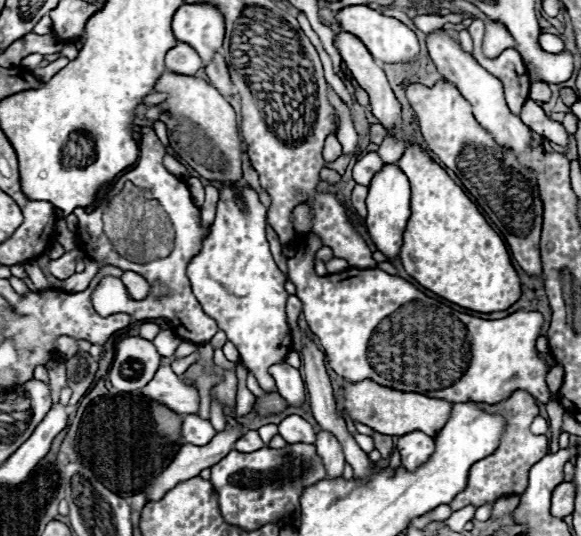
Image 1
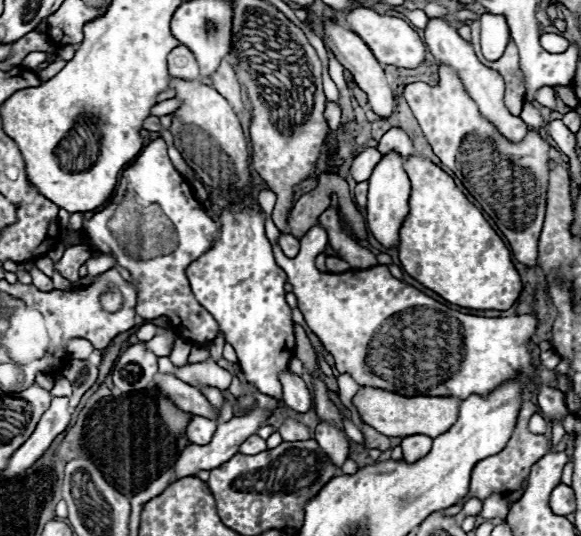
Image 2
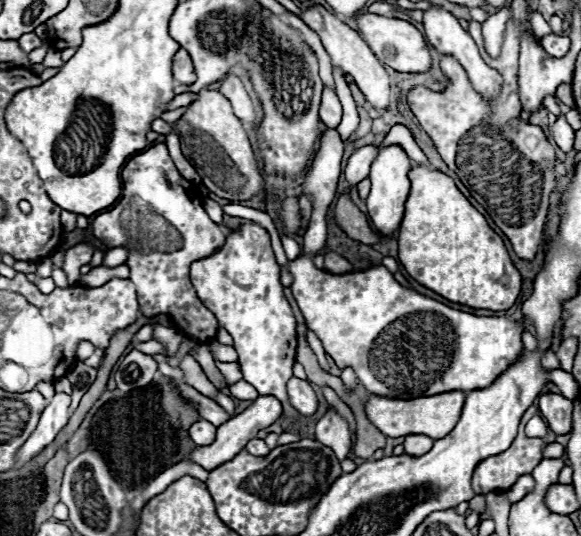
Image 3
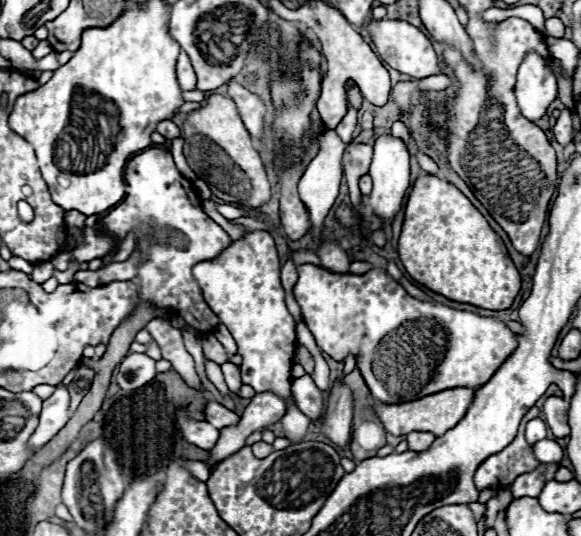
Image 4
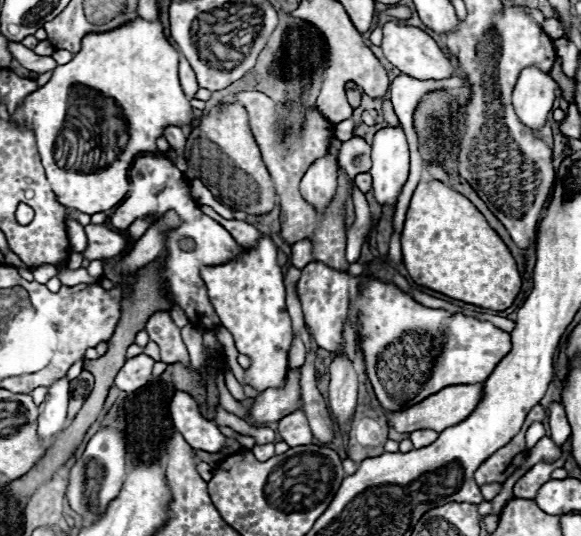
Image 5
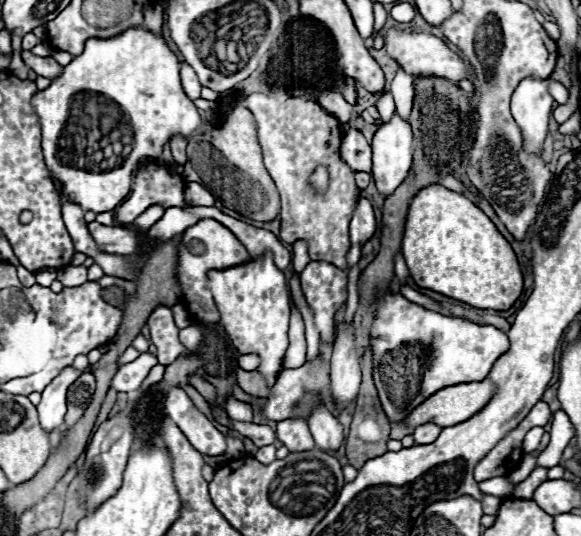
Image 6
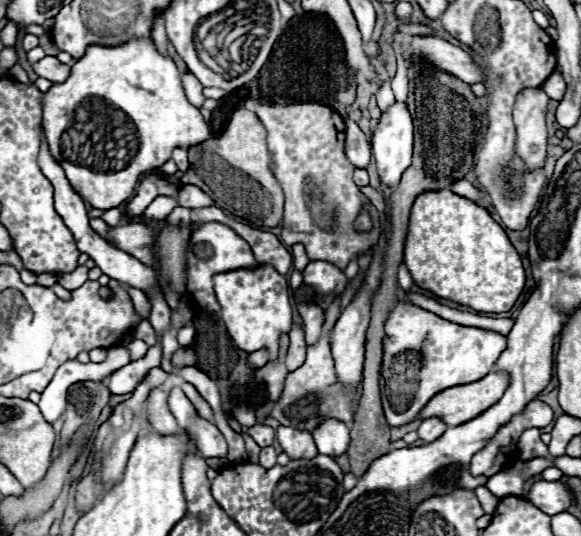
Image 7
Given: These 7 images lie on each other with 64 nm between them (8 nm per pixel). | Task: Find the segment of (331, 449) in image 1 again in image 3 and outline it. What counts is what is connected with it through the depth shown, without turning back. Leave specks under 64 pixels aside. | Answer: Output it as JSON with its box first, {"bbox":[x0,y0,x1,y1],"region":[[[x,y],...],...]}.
{"bbox":[316,410,352,462],"region":[[[336,410],[326,412],[318,420],[318,424],[316,424],[316,440],[322,442],[324,446],[332,448],[332,452],[336,454],[336,458],[340,462],[348,458],[348,452],[352,448],[352,438],[350,438],[350,432],[348,432],[348,424]]]}

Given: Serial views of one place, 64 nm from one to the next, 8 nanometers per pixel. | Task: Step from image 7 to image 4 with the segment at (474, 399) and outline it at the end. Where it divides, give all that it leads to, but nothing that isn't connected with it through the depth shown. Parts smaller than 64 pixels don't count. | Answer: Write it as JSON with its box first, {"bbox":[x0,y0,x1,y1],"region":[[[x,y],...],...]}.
{"bbox":[374,388,474,436],"region":[[[450,388],[450,390],[424,396],[420,400],[402,402],[402,404],[384,404],[376,400],[374,414],[382,422],[384,430],[392,436],[404,436],[410,432],[432,432],[434,436],[442,436],[442,432],[448,432],[450,428],[454,428],[454,424],[458,424],[458,420],[466,414],[472,396],[474,396],[472,388]]]}

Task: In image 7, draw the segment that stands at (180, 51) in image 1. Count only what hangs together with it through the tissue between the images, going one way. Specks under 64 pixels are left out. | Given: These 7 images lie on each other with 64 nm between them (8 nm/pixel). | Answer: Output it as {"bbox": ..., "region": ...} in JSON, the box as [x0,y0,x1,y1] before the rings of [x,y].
{"bbox":[182,70,206,106],"region":[[[186,70],[184,74],[182,74],[182,84],[184,84],[184,92],[186,92],[186,98],[194,104],[194,106],[202,106],[202,102],[206,100],[204,98],[204,94],[202,94],[202,84],[198,82],[198,78],[190,72],[190,70]]]}

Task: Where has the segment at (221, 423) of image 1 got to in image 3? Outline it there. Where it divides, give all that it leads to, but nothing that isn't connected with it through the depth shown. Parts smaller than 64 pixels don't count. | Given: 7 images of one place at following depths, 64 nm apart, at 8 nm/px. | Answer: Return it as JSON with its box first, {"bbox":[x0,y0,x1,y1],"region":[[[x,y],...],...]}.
{"bbox":[180,354,220,398],"region":[[[188,354],[188,356],[184,356],[184,360],[180,362],[180,368],[184,370],[184,382],[186,384],[190,384],[192,388],[196,388],[200,394],[204,394],[204,396],[208,396],[208,398],[216,398],[216,394],[220,392],[204,374],[202,374],[202,368],[200,368],[200,364]]]}

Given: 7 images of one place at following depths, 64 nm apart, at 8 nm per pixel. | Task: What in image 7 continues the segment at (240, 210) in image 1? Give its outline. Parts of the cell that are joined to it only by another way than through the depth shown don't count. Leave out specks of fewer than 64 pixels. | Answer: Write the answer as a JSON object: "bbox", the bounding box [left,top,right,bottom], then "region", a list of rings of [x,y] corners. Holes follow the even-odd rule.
{"bbox":[214,264,318,458],"region":[[[260,264],[256,268],[240,268],[216,274],[214,292],[222,308],[222,320],[234,344],[244,352],[268,350],[268,364],[272,364],[280,352],[280,336],[290,332],[292,324],[292,306],[286,278],[272,266]],[[278,426],[276,438],[284,452],[288,452],[290,458],[314,458],[318,454],[312,434],[306,430],[290,428],[290,426]]]}

